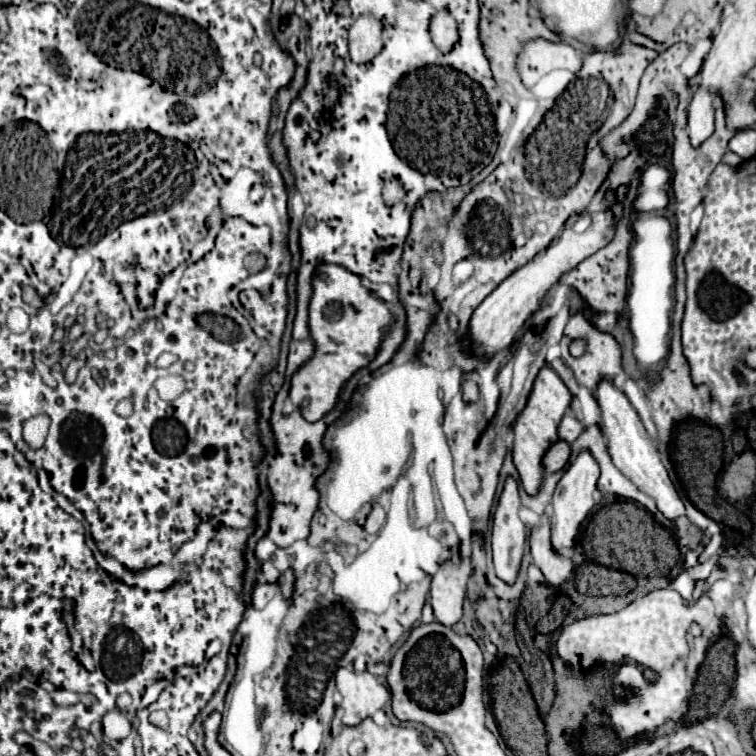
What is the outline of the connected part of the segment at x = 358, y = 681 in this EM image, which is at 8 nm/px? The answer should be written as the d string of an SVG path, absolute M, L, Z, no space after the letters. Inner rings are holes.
M341 667L335 675L337 691L341 693L341 707L345 711L343 723L357 725L365 717L371 717L377 709L383 709L391 699L387 687L379 683L369 671L355 671Z

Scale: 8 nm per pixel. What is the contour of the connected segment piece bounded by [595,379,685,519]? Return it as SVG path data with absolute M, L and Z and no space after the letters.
M601 379L597 389L595 389L595 399L597 399L599 411L601 411L601 421L603 421L601 433L607 439L607 449L609 449L613 465L625 477L629 477L643 493L651 495L657 501L657 507L661 509L661 513L667 519L675 519L679 515L685 515L683 503L681 503L681 499L679 499L679 495L677 495L677 491L675 491L675 487L673 487L673 483L671 483L671 479L667 475L667 469L663 467L663 463L659 459L657 447L647 437L647 431L641 425L641 419L639 419L637 411L631 407L625 393L619 391L613 381Z

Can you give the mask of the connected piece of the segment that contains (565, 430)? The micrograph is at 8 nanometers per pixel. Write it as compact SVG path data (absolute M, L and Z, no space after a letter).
M565 415L557 427L557 435L561 441L567 441L567 443L573 443L583 431L583 425L573 417L573 415Z

